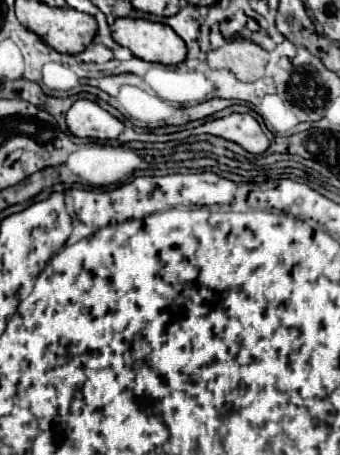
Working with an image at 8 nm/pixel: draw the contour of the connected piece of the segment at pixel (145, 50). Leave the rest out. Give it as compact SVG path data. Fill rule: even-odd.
M116 18L110 28L112 38L140 60L180 64L186 58L184 40L166 24L138 18Z

